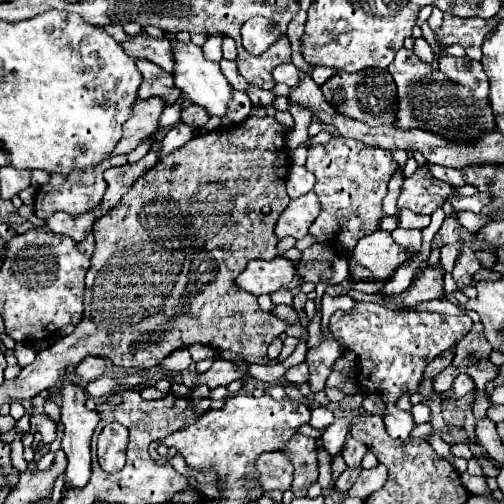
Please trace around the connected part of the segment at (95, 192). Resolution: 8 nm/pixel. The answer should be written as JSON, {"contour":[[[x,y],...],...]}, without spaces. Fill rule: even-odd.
{"contour":[[[117,155],[110,159],[105,159],[105,163],[99,163],[99,167],[93,167],[95,171],[95,183],[93,185],[83,185],[83,169],[75,169],[71,175],[51,175],[49,183],[39,187],[37,189],[37,195],[35,195],[35,215],[41,217],[41,219],[47,219],[49,215],[53,215],[55,211],[65,211],[69,215],[81,215],[81,213],[87,213],[91,211],[93,207],[97,207],[103,199],[103,193],[107,189],[107,183],[103,179],[103,173],[109,169],[109,167],[121,166],[127,163],[126,155]]]}

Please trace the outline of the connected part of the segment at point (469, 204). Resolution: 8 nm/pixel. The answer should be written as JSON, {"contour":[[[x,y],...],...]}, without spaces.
{"contour":[[[477,193],[473,197],[451,197],[449,199],[449,203],[451,203],[455,213],[459,213],[459,211],[481,213],[483,207],[487,207],[489,201],[491,201],[491,195],[487,195],[487,193]]]}

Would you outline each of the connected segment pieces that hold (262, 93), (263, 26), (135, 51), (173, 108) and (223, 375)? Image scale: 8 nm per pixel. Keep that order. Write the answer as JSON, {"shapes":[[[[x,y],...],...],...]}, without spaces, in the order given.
{"shapes":[[[[249,87],[247,89],[247,95],[251,99],[253,105],[259,105],[259,107],[271,107],[273,101],[275,101],[275,95],[271,91],[265,91],[265,89],[259,89],[259,87]]],[[[253,17],[249,19],[243,27],[241,27],[241,37],[243,37],[243,47],[253,53],[259,55],[263,53],[277,37],[279,37],[279,27],[265,19],[265,17]]],[[[139,35],[139,37],[131,37],[131,39],[123,41],[121,47],[133,59],[141,59],[141,57],[149,59],[155,65],[159,65],[161,69],[165,69],[167,73],[173,73],[173,69],[175,69],[173,41],[169,41],[167,37],[153,39],[149,35]]],[[[179,99],[175,105],[167,105],[167,107],[163,109],[163,113],[161,113],[161,117],[159,117],[159,127],[157,127],[155,133],[161,133],[161,131],[177,125],[177,121],[179,121],[179,111],[181,111],[181,103],[183,103],[183,99]]],[[[215,359],[213,367],[205,373],[197,373],[195,381],[199,385],[207,385],[209,389],[215,389],[219,385],[229,385],[235,379],[241,379],[247,373],[247,365],[243,365],[241,369],[235,367],[231,361],[225,359]]]]}

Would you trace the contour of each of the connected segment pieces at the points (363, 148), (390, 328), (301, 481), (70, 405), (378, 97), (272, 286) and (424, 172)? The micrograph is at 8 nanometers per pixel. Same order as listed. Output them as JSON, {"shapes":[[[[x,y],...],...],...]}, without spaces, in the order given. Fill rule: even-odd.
{"shapes":[[[[337,135],[325,145],[309,145],[305,167],[317,177],[313,191],[321,201],[321,213],[311,225],[309,233],[317,237],[317,243],[331,245],[337,253],[345,253],[349,257],[351,275],[355,275],[359,281],[367,281],[369,271],[353,263],[351,253],[361,237],[379,229],[379,221],[383,217],[381,201],[387,193],[387,183],[399,165],[393,161],[391,151],[387,149],[369,147],[361,141]]],[[[357,303],[351,311],[335,311],[329,321],[329,331],[335,339],[353,349],[361,361],[357,383],[371,393],[379,393],[387,403],[385,427],[395,439],[409,439],[415,421],[409,411],[395,407],[401,393],[415,393],[423,377],[425,365],[451,349],[471,331],[473,321],[467,315],[437,315],[429,311],[393,311],[377,303]]],[[[293,435],[293,439],[287,441],[287,445],[281,449],[281,453],[293,463],[293,483],[291,491],[295,497],[305,497],[307,489],[317,481],[317,445],[313,437],[305,435]]],[[[69,379],[61,383],[61,391],[59,393],[63,397],[63,403],[61,403],[61,423],[65,427],[61,449],[67,453],[67,461],[69,461],[67,469],[65,469],[65,489],[79,489],[79,487],[83,487],[89,481],[89,475],[91,475],[89,441],[91,441],[91,435],[93,435],[93,429],[99,423],[99,415],[85,407],[85,391],[79,385],[71,383]]],[[[371,67],[371,69],[359,71],[359,73],[337,71],[327,83],[321,85],[321,91],[323,91],[327,103],[331,103],[331,107],[335,107],[335,111],[345,113],[351,119],[359,119],[371,127],[395,123],[397,89],[395,89],[395,81],[387,69]]],[[[275,257],[271,261],[263,261],[263,259],[253,259],[251,263],[247,263],[245,271],[235,279],[235,283],[253,295],[261,295],[261,293],[273,293],[281,287],[287,287],[291,283],[291,279],[295,277],[295,265],[289,259],[283,257]]],[[[425,163],[417,167],[411,177],[403,179],[403,187],[397,199],[399,209],[411,209],[415,213],[433,213],[435,209],[443,207],[443,203],[451,195],[459,195],[455,187],[435,179],[429,173],[429,163]]]]}

